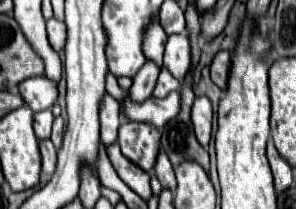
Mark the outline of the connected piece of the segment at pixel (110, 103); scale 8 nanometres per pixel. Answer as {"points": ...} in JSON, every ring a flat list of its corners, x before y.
{"points":[[104,93,100,101,100,139,104,145,110,145,118,139,118,125,120,125,120,105,118,101]]}

